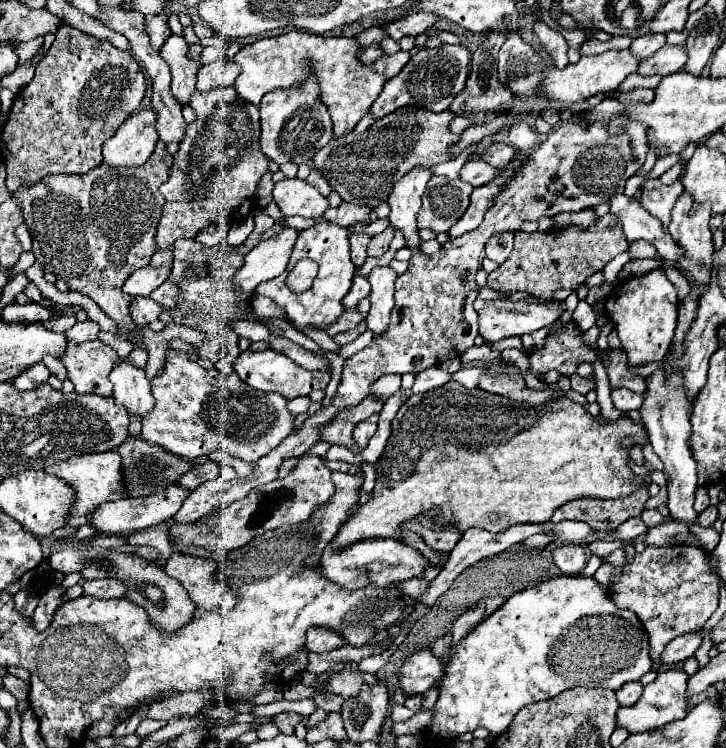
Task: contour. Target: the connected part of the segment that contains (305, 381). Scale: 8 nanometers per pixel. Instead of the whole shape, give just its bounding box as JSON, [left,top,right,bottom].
[234,350,330,400]

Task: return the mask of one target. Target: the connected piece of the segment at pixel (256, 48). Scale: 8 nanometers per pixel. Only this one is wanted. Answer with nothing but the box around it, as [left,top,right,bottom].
[232,28,410,136]

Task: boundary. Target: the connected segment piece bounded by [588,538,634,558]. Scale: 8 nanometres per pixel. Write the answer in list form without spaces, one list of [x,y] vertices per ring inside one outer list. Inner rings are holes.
[[[598,538],[598,540],[594,540],[594,542],[588,544],[588,550],[590,550],[594,556],[606,558],[606,556],[610,556],[614,550],[626,548],[626,546],[634,546],[634,540],[608,540],[608,538]]]

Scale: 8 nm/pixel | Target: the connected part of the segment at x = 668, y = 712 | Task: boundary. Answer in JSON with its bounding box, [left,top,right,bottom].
[616,670,688,732]

